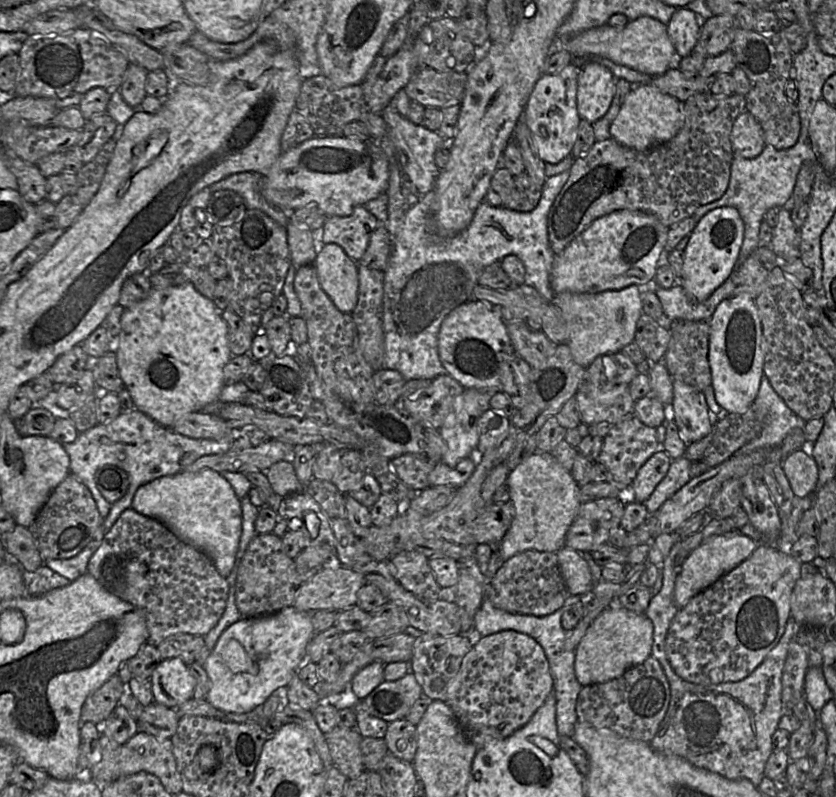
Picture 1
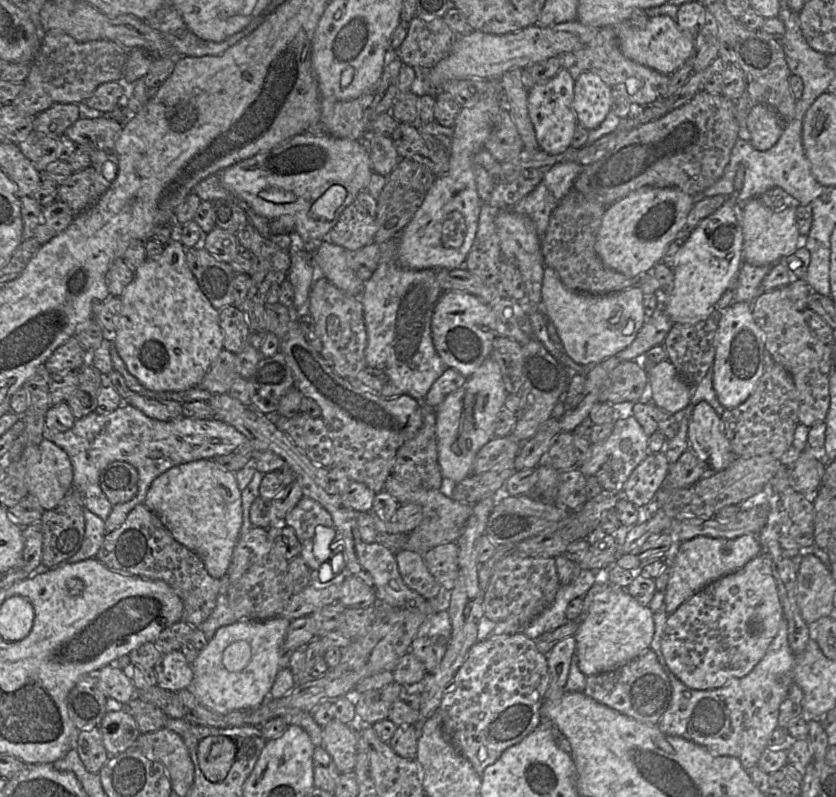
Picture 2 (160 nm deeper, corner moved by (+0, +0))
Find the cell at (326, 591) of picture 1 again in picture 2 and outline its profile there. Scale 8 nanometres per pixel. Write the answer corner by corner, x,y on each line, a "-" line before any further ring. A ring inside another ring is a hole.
341,573
326,583
311,580
302,591
291,596
280,616
293,621
312,615
323,606
339,601
342,584
347,575

